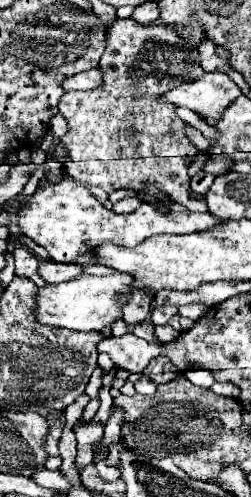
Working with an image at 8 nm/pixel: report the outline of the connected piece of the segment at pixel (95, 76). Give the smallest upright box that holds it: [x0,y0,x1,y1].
[64,66,104,90]

